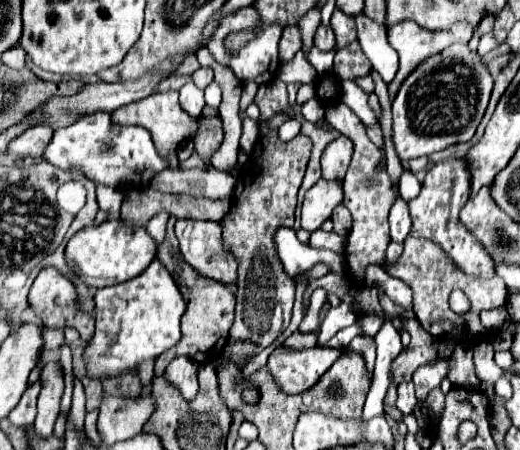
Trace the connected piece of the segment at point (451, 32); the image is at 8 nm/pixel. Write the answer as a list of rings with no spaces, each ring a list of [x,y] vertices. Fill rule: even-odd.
[[[403,21],[395,27],[389,27],[387,35],[389,35],[391,47],[399,53],[399,71],[393,79],[393,83],[389,85],[389,97],[393,99],[399,85],[405,81],[405,77],[411,73],[411,69],[417,67],[417,63],[443,51],[445,47],[449,47],[457,41],[469,43],[469,39],[473,35],[473,27],[469,27],[463,21],[445,31],[427,31],[413,21]]]

